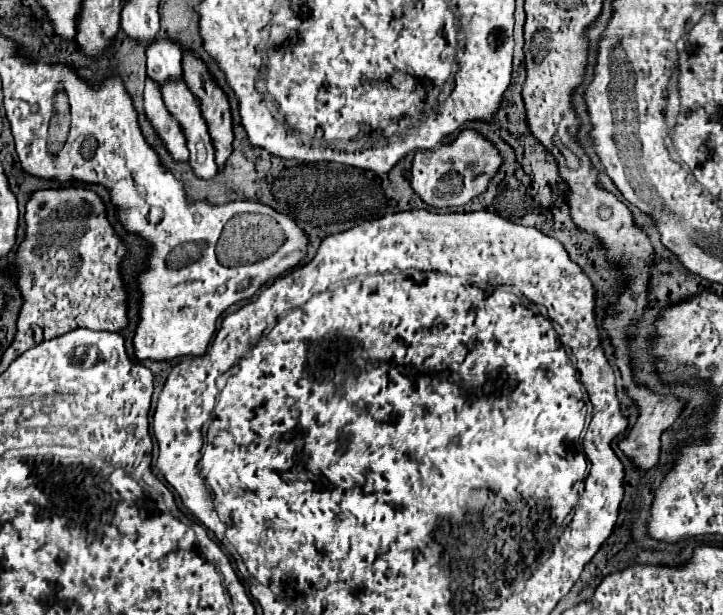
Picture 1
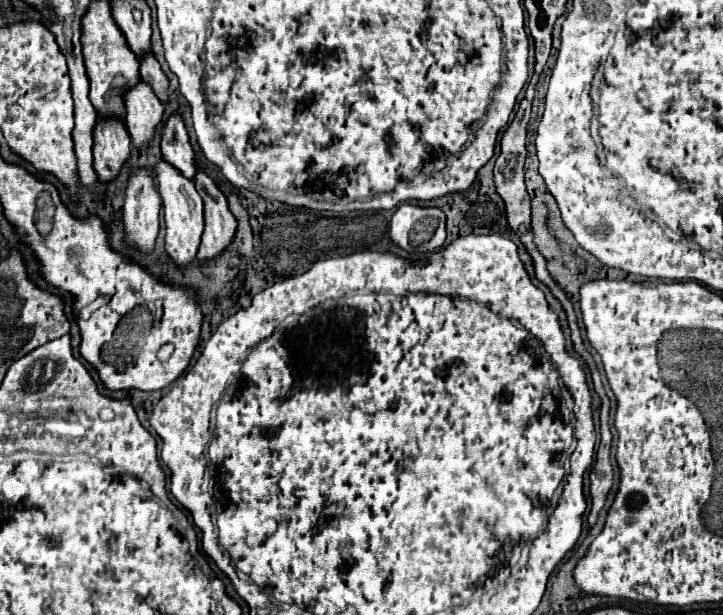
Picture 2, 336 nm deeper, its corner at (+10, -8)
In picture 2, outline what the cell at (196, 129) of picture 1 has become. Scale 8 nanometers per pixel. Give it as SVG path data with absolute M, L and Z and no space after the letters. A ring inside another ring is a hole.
M164 159L156 163L156 181L158 181L158 193L164 201L162 207L166 219L166 251L176 265L186 265L196 257L200 235L204 231L202 197L194 189L192 179L184 179L184 175L180 175L180 171L176 171L170 163L164 163Z

